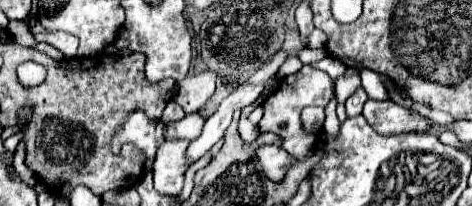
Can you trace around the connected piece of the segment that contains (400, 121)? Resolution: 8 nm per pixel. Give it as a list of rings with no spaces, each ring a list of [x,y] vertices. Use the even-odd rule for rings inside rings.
[[[368,100],[364,104],[362,116],[378,134],[384,136],[394,136],[402,132],[432,132],[432,122],[428,118],[412,114],[408,108],[402,108],[392,100]]]

